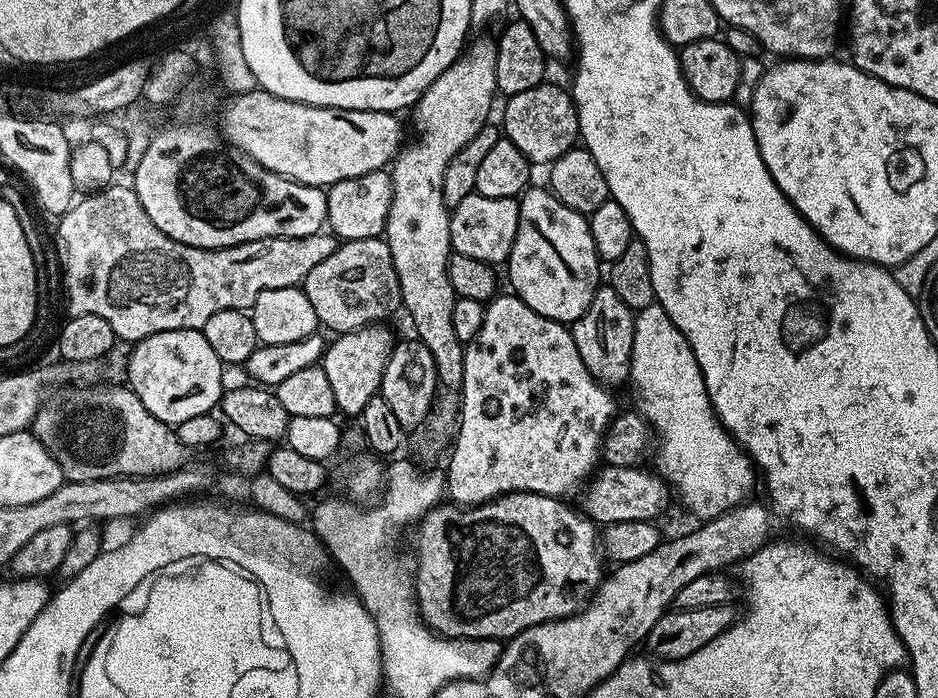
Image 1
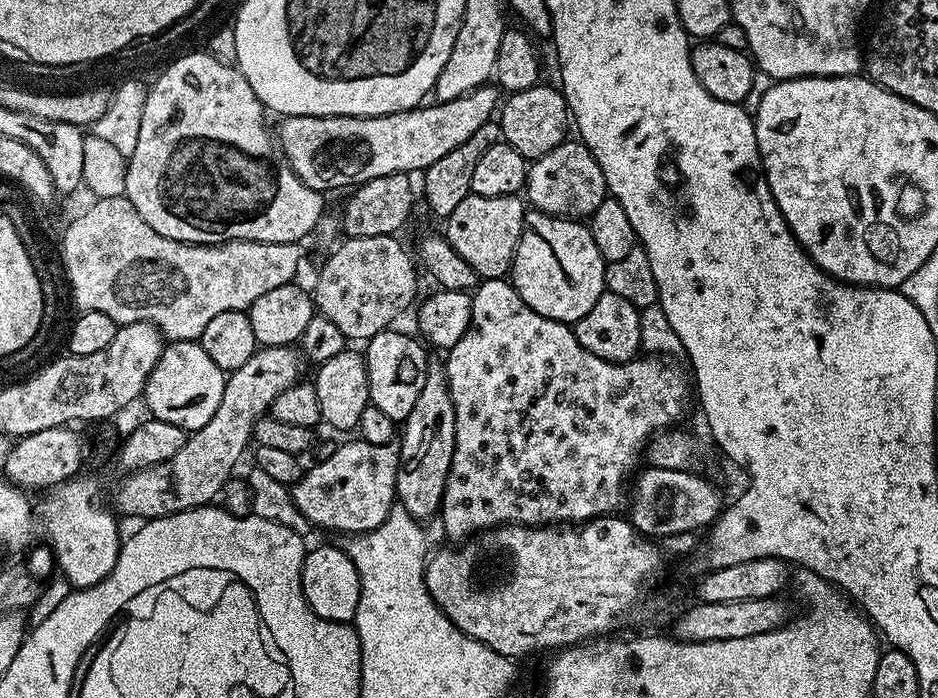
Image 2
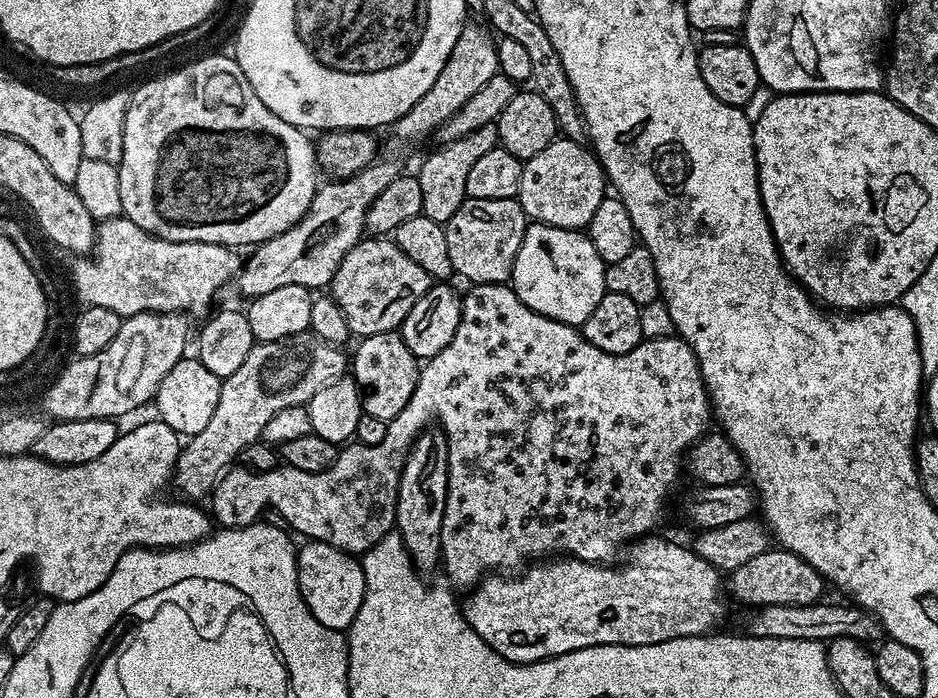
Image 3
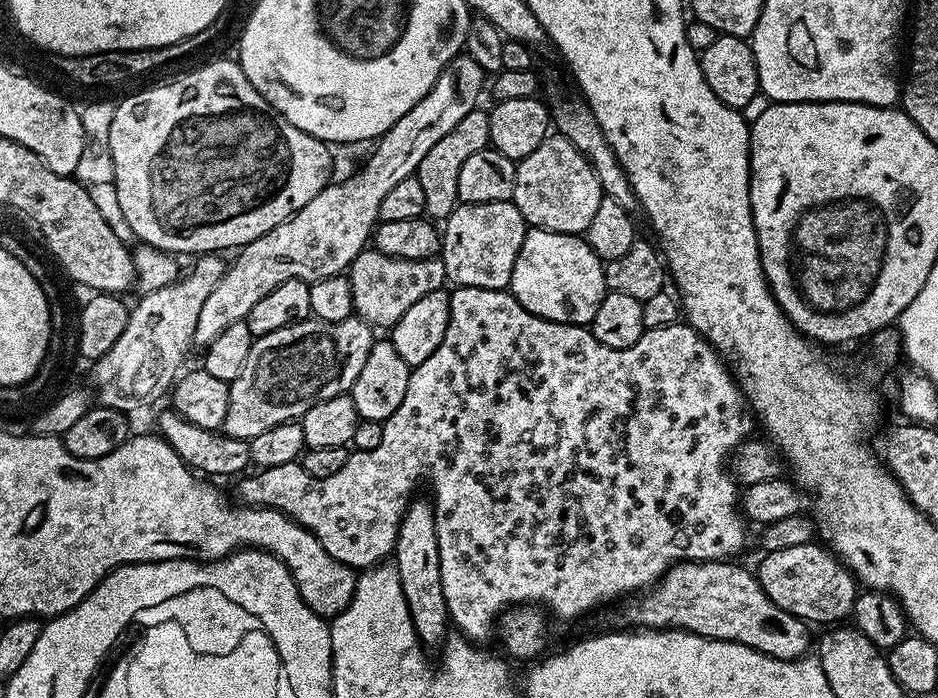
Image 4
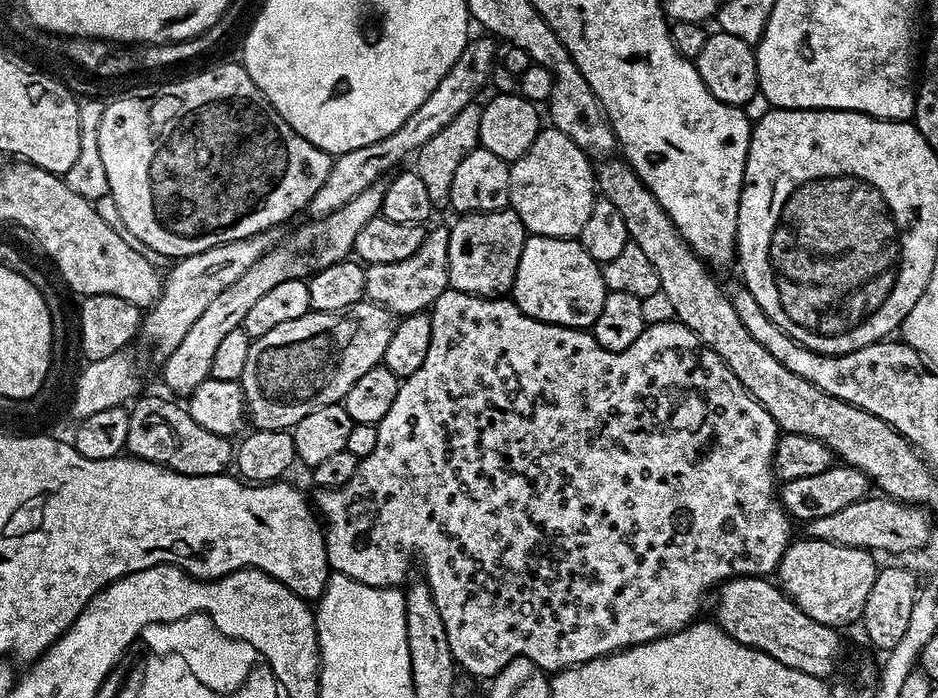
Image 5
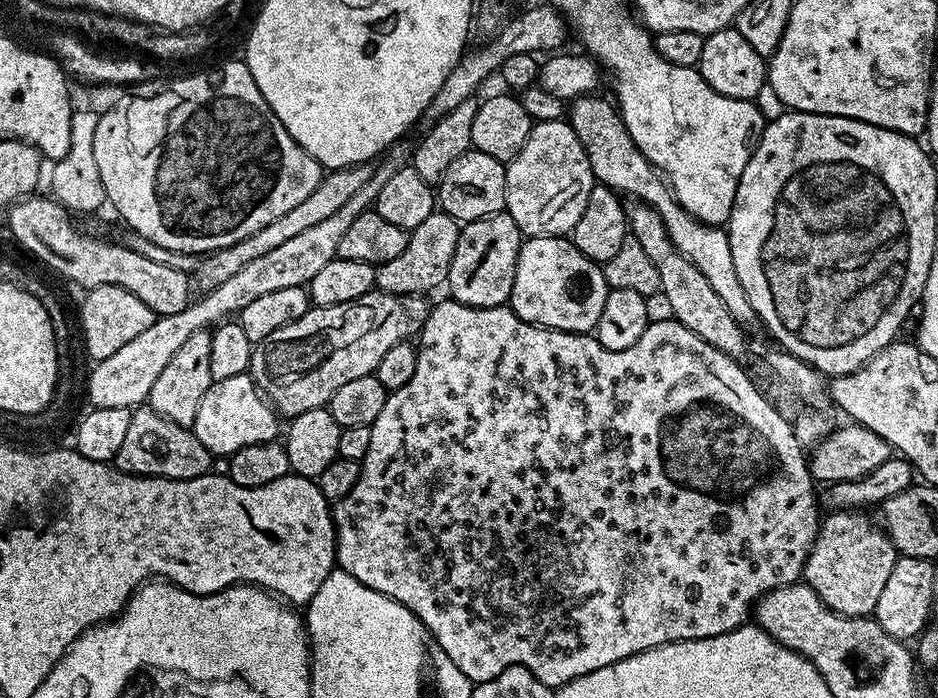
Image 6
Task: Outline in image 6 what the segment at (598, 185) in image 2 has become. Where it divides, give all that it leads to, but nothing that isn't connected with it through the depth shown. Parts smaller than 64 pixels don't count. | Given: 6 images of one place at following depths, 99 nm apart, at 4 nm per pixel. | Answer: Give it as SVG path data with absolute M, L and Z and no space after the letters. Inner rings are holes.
M564 118L533 123L526 146L518 150L513 160L507 161L504 173L504 207L525 237L567 237L574 226L578 226L578 218L582 218L582 210L586 210L590 190L594 187L590 158L586 158L578 134L574 134L572 125Z

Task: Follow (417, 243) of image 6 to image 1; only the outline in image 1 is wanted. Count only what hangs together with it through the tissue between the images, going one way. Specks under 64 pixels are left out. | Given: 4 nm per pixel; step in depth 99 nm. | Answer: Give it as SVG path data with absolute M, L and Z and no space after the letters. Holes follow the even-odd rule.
M379 236L343 241L330 258L318 262L318 266L306 274L302 287L306 298L310 298L310 306L314 306L317 321L323 327L325 324L332 334L353 332L387 321L387 316L401 307L394 258L390 258L387 240Z

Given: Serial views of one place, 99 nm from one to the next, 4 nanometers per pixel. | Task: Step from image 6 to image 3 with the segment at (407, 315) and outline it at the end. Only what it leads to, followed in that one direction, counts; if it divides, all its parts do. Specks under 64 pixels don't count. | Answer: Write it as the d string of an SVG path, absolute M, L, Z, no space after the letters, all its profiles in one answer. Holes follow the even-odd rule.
M311 330L290 338L278 338L278 342L257 342L250 354L246 354L246 362L242 362L234 374L223 377L218 406L214 406L214 418L210 418L206 430L181 447L171 487L176 487L185 501L200 502L203 496L205 499L240 452L260 440L266 422L270 422L278 410L307 405L318 390L345 375L350 360L344 351L343 347L318 338Z

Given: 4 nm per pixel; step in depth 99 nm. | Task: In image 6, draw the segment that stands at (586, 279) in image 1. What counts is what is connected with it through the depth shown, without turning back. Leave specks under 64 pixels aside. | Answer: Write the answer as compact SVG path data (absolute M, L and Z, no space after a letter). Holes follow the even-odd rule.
M529 236L520 246L510 307L518 314L518 318L538 324L541 328L588 334L596 327L602 314L602 306L606 306L609 291L603 267L582 255L572 245L571 239L559 236Z

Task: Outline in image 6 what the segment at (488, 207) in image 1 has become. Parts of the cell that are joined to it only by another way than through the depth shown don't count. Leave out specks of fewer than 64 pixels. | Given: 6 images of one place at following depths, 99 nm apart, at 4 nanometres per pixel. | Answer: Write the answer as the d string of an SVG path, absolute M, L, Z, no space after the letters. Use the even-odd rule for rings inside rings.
M507 211L495 212L492 216L469 220L460 229L458 246L454 246L454 258L450 262L446 288L449 288L451 299L471 308L498 308L507 305L512 298L516 263L522 243L522 233L508 216Z

